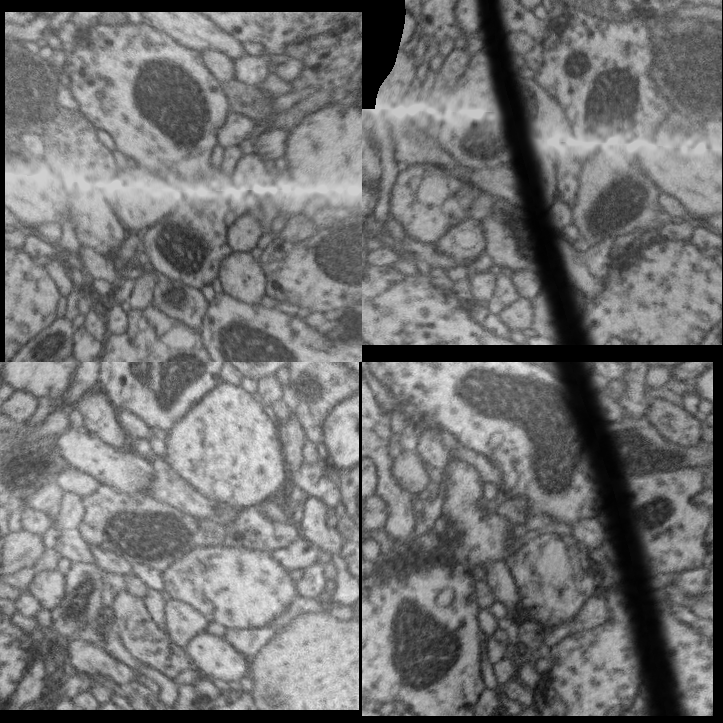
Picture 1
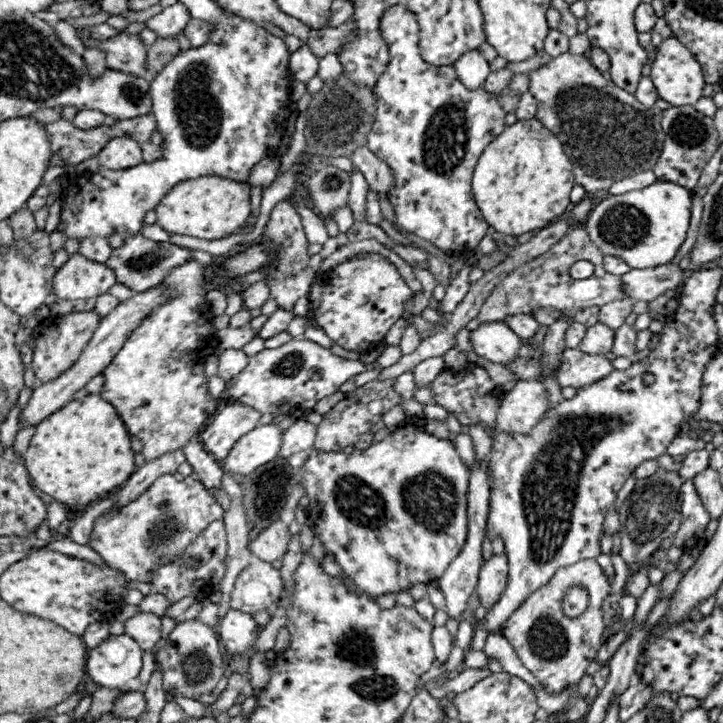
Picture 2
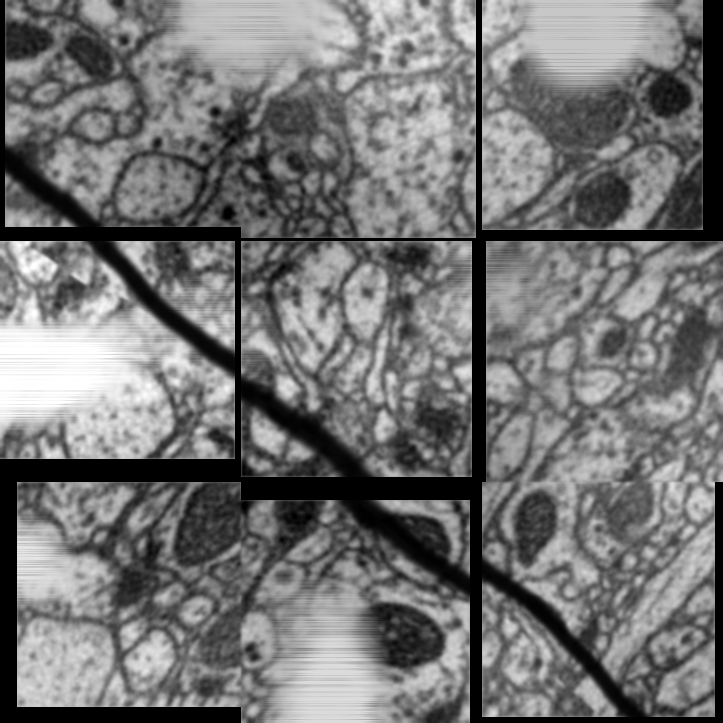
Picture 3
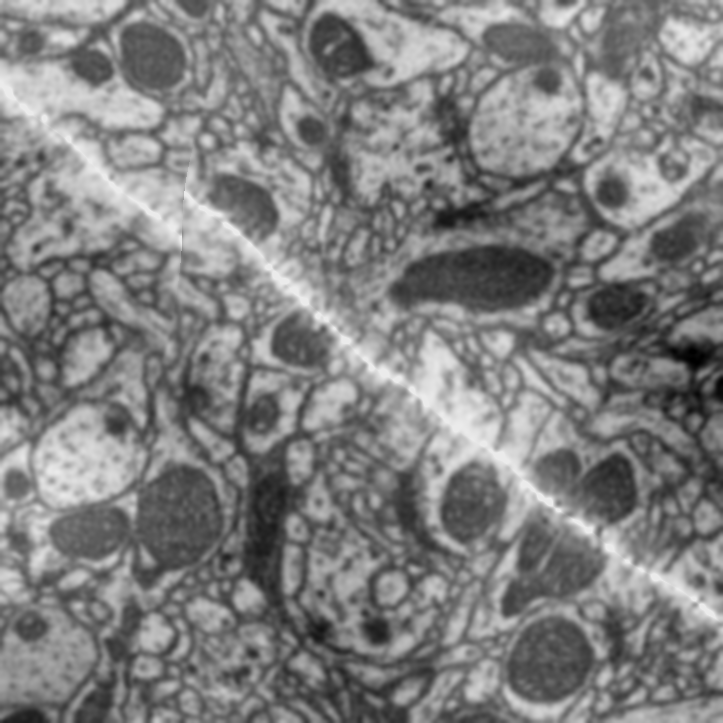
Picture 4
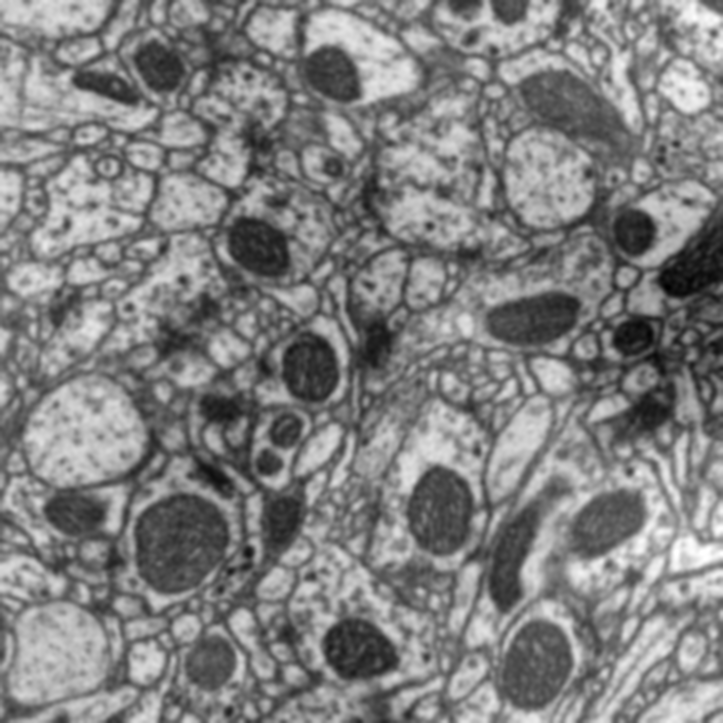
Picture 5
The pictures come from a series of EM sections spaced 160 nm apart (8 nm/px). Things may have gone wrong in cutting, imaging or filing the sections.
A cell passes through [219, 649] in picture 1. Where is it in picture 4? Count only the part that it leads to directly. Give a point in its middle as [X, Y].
[156, 633]

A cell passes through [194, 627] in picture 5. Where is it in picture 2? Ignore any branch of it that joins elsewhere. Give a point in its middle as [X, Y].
[148, 629]

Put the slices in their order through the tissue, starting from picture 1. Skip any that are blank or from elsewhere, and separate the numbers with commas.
1, 2, 3, 5, 4

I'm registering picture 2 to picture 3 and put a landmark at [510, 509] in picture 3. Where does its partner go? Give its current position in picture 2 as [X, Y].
[526, 493]

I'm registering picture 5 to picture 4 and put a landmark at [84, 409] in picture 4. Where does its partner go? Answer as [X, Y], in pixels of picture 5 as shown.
[78, 377]

